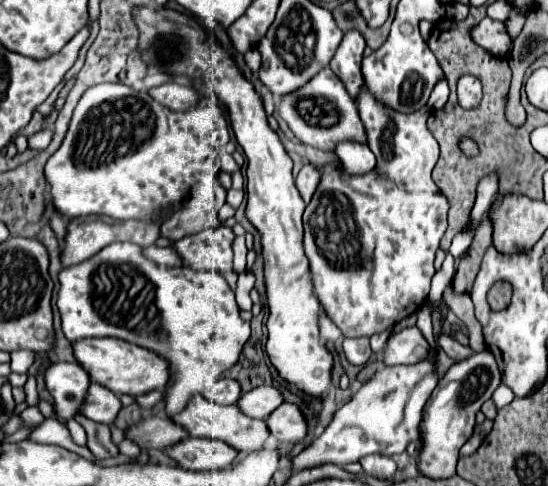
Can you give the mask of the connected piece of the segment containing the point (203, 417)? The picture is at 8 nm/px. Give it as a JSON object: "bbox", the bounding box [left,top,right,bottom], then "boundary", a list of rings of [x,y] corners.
{"bbox":[174,394,270,456],"boundary":[[[200,394],[194,396],[190,400],[190,404],[178,416],[174,416],[174,422],[178,422],[182,428],[186,428],[190,436],[216,438],[216,440],[222,440],[222,442],[230,444],[232,448],[236,448],[240,452],[240,456],[246,456],[246,454],[250,454],[254,450],[260,450],[266,444],[268,436],[270,436],[266,420],[248,418],[246,414],[242,414],[242,410],[238,408],[238,404],[232,404],[232,406],[212,404],[206,398],[202,398]]]}

